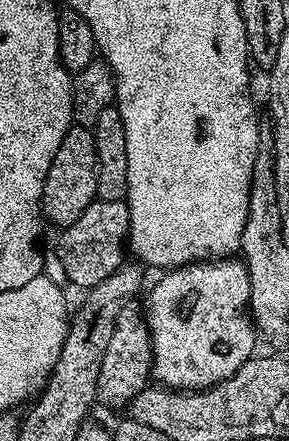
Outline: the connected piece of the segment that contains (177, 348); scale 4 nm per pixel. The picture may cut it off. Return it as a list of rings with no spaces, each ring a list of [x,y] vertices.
[[[212,258],[207,262],[186,264],[182,268],[165,271],[161,276],[164,277],[152,289],[147,289],[146,303],[155,383],[181,392],[213,388],[218,382],[234,375],[257,351],[258,332],[249,313],[251,282],[248,268],[240,258]]]

